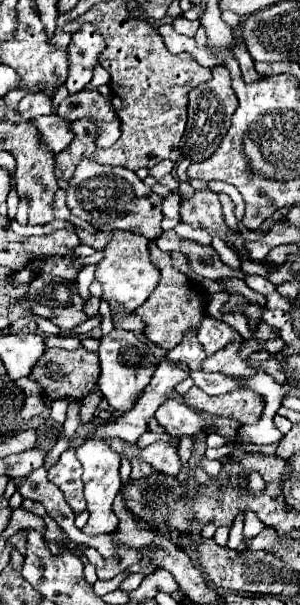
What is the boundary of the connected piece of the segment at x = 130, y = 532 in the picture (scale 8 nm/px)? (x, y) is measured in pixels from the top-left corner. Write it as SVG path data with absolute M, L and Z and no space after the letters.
M121 490L114 499L112 509L119 518L118 528L114 533L116 542L139 549L156 538L156 533L147 529L140 529L137 520L124 510L126 509L125 501Z

